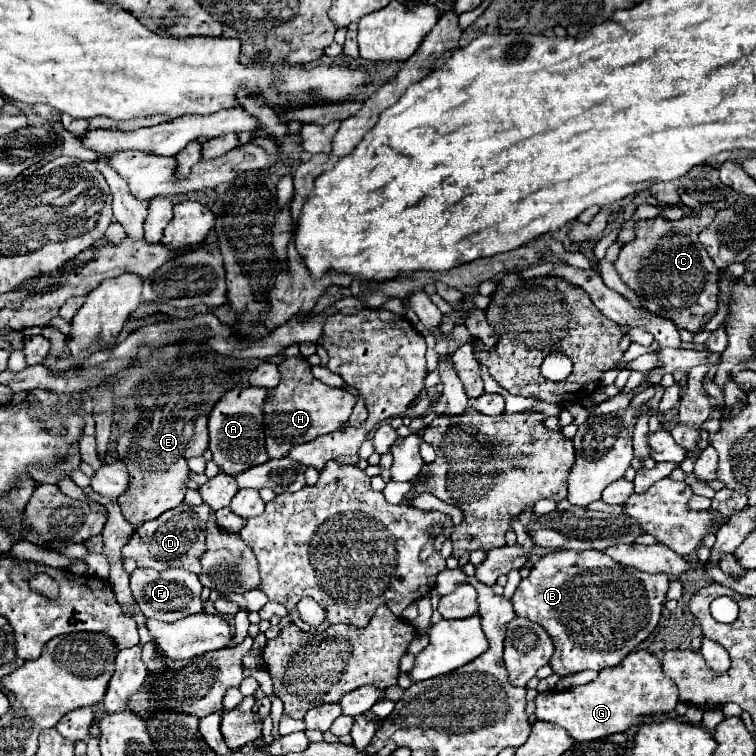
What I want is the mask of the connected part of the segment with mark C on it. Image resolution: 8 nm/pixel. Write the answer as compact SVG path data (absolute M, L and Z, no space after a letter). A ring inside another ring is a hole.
M703 205L701 211L683 215L679 221L669 221L665 217L639 219L635 223L637 237L621 247L619 259L615 261L619 277L639 295L645 309L657 313L659 317L671 319L675 325L691 333L699 331L705 315L717 309L719 269L697 239L699 231L705 229L713 219L715 209L709 205Z

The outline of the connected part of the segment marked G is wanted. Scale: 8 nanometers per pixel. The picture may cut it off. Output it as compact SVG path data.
M647 649L629 653L619 665L607 667L587 685L567 691L539 693L535 699L537 721L549 721L567 729L575 741L593 741L627 731L659 713L671 713L679 703L677 687L661 669L661 661Z

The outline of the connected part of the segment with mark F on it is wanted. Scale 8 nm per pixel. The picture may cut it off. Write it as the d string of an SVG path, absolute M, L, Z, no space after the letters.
M135 569L131 573L131 593L141 607L145 617L153 617L159 621L177 621L187 615L201 613L201 583L195 573L189 573L185 569L167 569L167 571L155 571L155 569Z

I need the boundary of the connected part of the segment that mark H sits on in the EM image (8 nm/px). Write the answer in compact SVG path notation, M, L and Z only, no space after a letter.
M285 357L279 363L279 373L281 381L275 389L269 391L263 405L265 447L271 459L281 459L295 445L343 429L357 403L357 397L351 395L349 391L333 389L317 381L311 373L311 365L303 357Z

